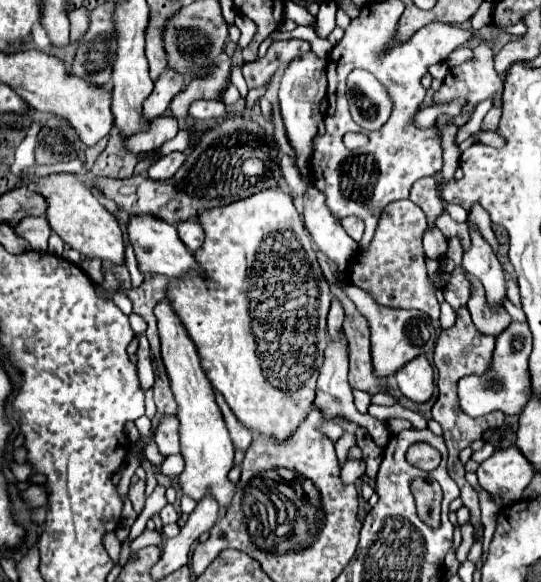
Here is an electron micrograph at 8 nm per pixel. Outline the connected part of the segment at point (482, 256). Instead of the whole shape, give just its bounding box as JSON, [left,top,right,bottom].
[462,227,506,305]

